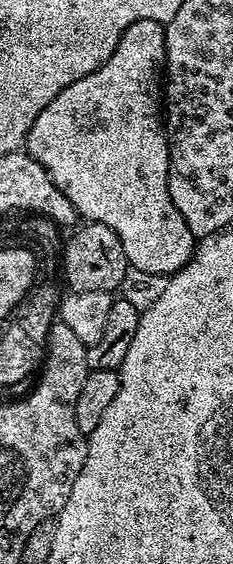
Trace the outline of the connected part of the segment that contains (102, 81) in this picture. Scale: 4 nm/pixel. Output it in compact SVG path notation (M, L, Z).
M144 20L127 26L127 30L119 38L119 46L113 51L111 58L107 58L107 62L103 62L95 70L91 70L91 74L87 74L87 78L79 78L79 82L71 82L71 86L67 86L67 90L55 94L55 98L51 98L51 102L47 102L47 106L43 106L43 114L39 114L39 118L35 118L23 148L31 158L35 158L35 162L39 162L39 166L43 166L43 170L47 170L47 174L55 182L55 186L59 186L59 190L63 190L63 194L67 198L71 198L78 217L103 226L111 226L111 230L115 230L119 242L123 242L125 257L128 258L132 267L147 270L147 274L170 277L193 257L195 237L191 234L183 214L179 214L179 210L175 210L175 202L171 202L169 137L163 123L163 77L166 72L165 25L154 20Z

